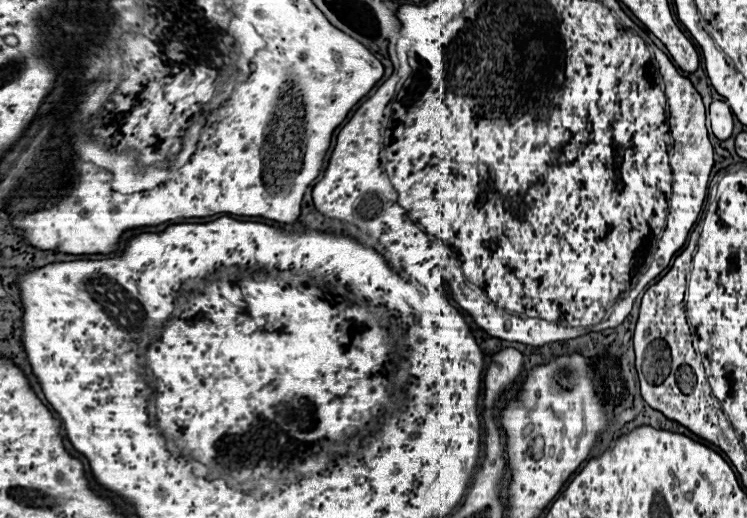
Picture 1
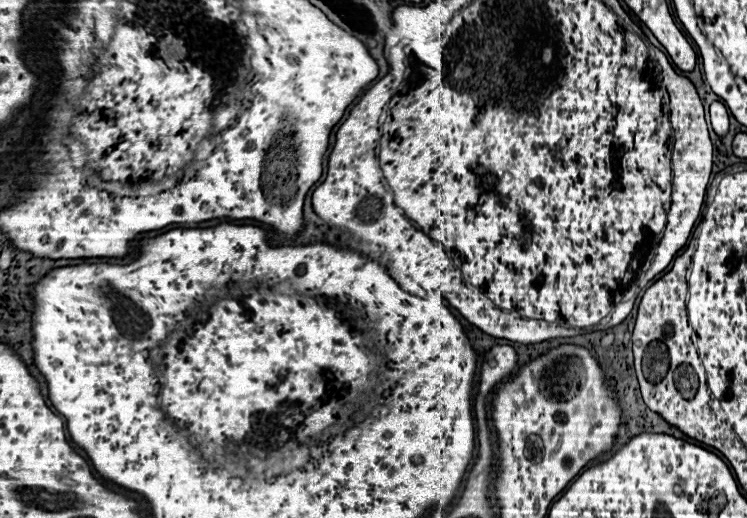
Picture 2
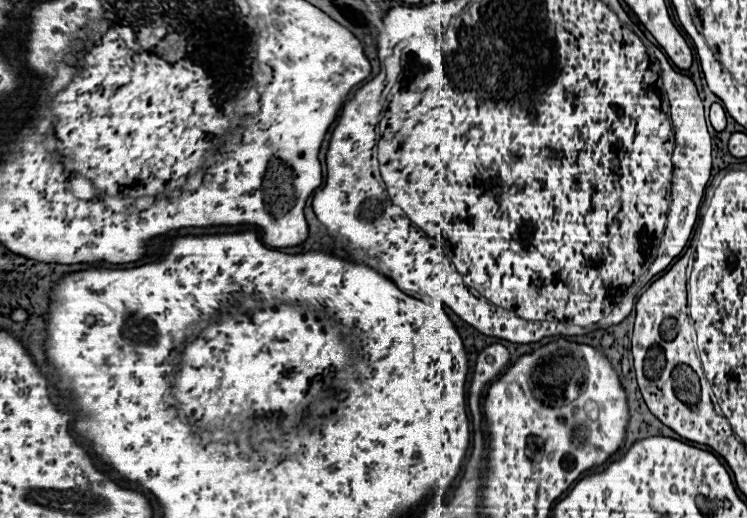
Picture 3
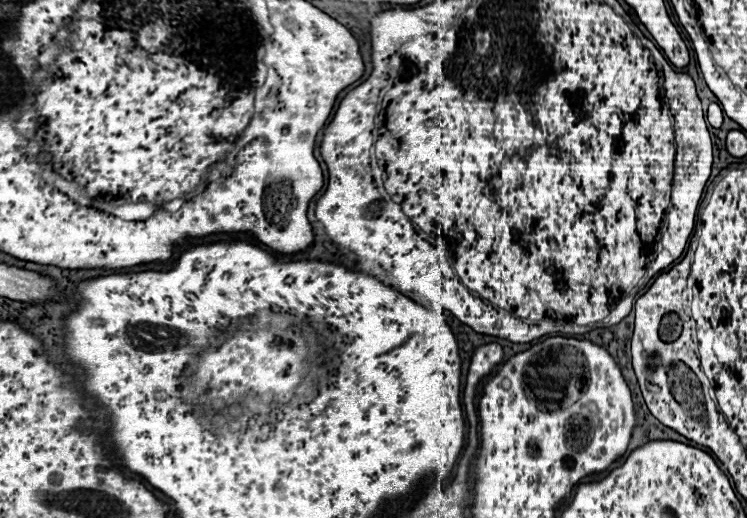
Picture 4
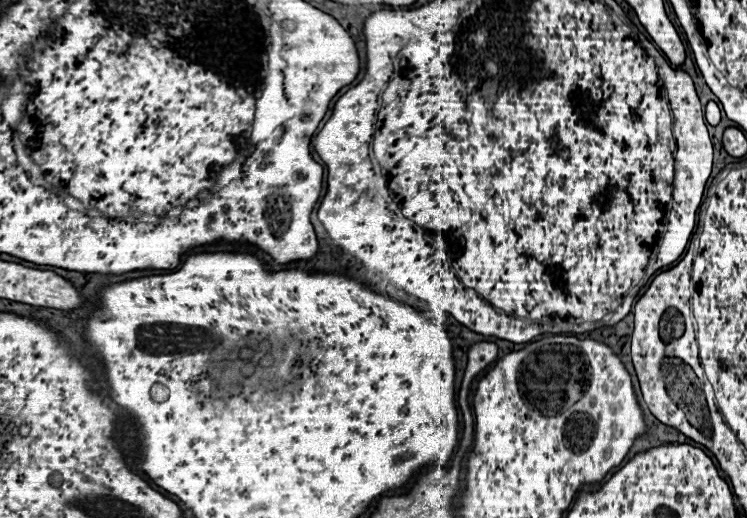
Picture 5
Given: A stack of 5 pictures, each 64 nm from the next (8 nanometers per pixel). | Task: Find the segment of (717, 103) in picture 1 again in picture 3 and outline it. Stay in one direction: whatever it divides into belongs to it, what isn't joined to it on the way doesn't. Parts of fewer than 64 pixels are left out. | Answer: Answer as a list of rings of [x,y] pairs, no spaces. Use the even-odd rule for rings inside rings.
[[[712,104],[712,108],[710,108],[710,122],[712,122],[716,132],[722,132],[726,128],[726,112],[724,112],[724,108],[720,104]]]

